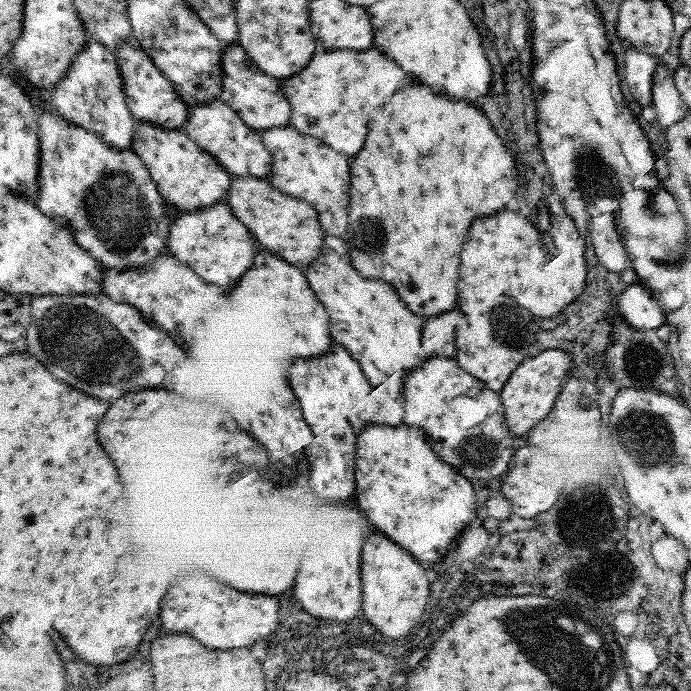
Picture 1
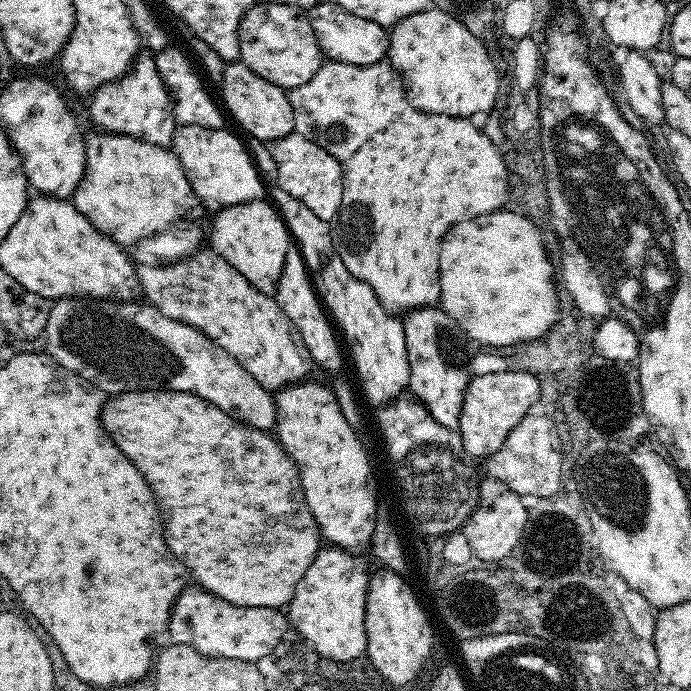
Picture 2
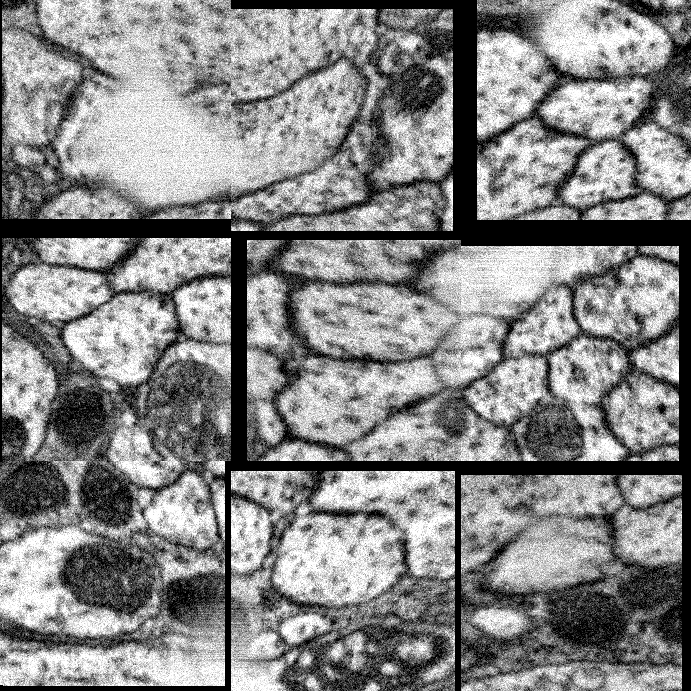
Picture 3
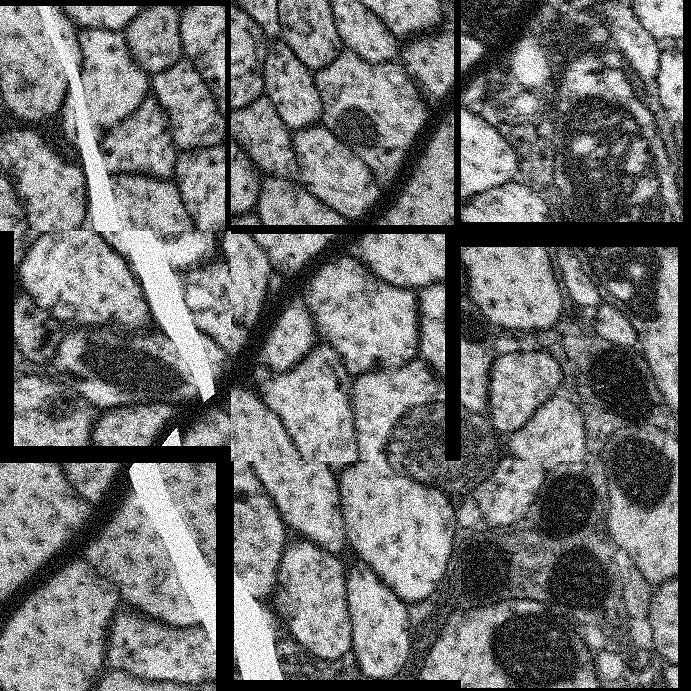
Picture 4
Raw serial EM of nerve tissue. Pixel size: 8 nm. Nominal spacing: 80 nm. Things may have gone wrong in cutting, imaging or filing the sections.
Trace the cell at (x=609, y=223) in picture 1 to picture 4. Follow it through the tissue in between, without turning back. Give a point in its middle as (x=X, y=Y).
(x=584, y=291)

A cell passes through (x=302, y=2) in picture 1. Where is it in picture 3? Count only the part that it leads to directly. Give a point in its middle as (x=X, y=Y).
(x=645, y=412)

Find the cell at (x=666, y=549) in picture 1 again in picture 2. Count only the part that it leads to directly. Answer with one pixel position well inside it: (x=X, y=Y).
(x=644, y=617)

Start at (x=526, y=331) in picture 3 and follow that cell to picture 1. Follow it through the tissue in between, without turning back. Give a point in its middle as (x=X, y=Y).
(x=216, y=129)

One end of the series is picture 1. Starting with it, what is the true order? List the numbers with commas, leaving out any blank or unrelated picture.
1, 2, 4, 3

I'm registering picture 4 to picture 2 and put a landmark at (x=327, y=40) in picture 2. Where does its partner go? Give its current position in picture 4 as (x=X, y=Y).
(x=343, y=21)

